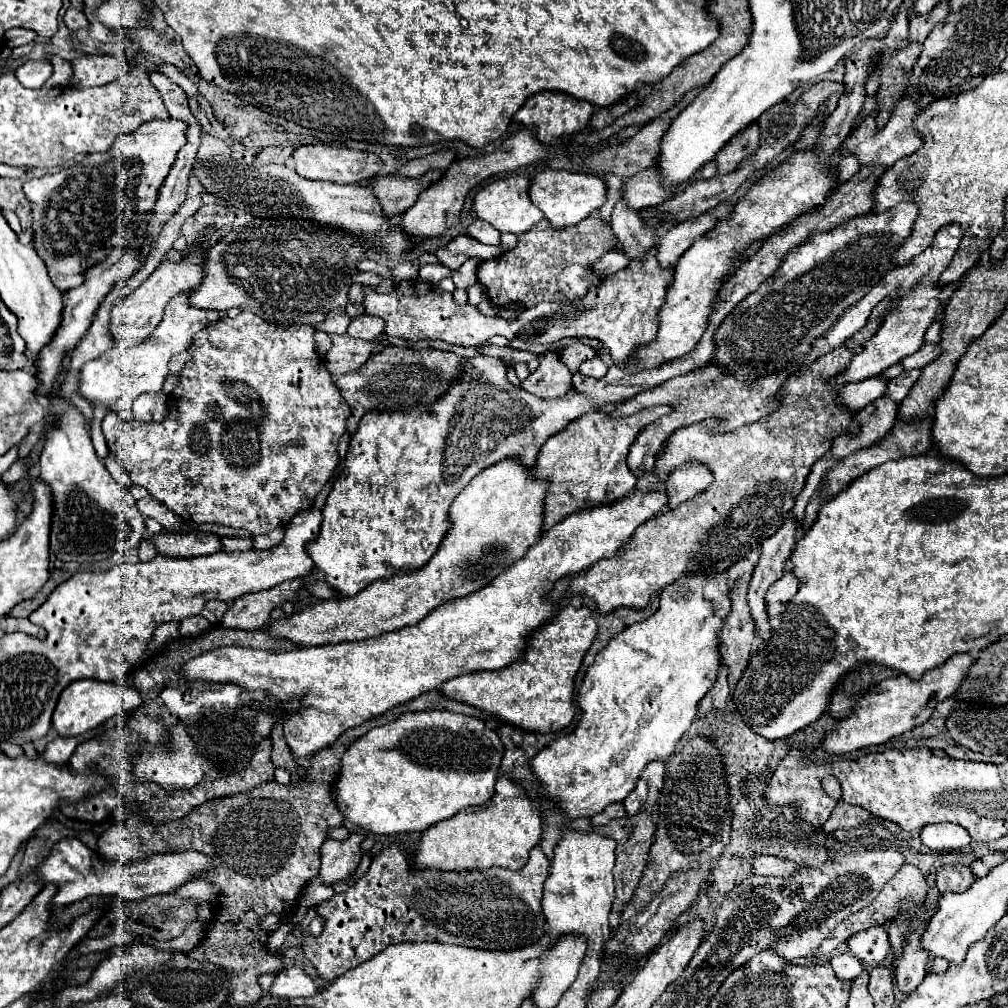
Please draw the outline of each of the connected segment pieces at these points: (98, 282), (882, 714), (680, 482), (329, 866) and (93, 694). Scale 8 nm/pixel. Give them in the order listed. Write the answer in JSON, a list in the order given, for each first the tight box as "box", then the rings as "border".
[{"box":[36,243,140,395],"border":[[[140,243],[132,245],[132,247],[118,247],[114,249],[108,259],[96,267],[92,267],[88,273],[86,273],[86,281],[78,287],[78,289],[70,289],[66,295],[68,295],[68,301],[64,303],[64,311],[62,311],[62,325],[58,329],[58,333],[54,335],[54,339],[50,341],[50,345],[44,347],[42,355],[40,355],[40,387],[36,389],[38,395],[46,395],[52,391],[52,385],[54,385],[54,379],[56,379],[56,373],[60,371],[60,363],[62,363],[62,357],[66,357],[66,351],[72,351],[80,339],[86,335],[90,323],[92,323],[92,317],[102,301],[102,297],[106,297],[112,287],[120,281],[126,281],[138,267],[140,267],[140,253],[138,253],[138,247]]]},{"box":[824,653,976,753],"border":[[[960,653],[960,655],[952,655],[944,665],[932,671],[926,671],[920,681],[910,681],[906,675],[898,675],[894,679],[886,679],[878,683],[870,693],[866,693],[858,701],[852,715],[842,719],[836,725],[834,733],[826,735],[824,739],[826,751],[848,753],[848,751],[856,751],[856,749],[870,747],[870,745],[882,745],[890,741],[892,737],[898,737],[904,731],[910,731],[912,727],[922,725],[924,721],[932,717],[934,707],[940,701],[948,699],[958,689],[958,685],[962,683],[962,677],[966,677],[966,669],[970,669],[974,661],[976,657],[968,653]]]},{"box":[666,463,712,509],"border":[[[690,463],[690,465],[678,467],[666,481],[666,493],[670,497],[668,507],[674,509],[682,501],[708,489],[710,483],[712,483],[712,475],[704,465]]]},{"box":[318,833,364,887],"border":[[[352,833],[344,841],[326,841],[320,849],[322,853],[322,865],[320,865],[320,875],[318,879],[326,885],[332,887],[338,881],[344,881],[354,875],[358,863],[360,863],[360,843],[364,835]]]},{"box":[52,679,142,737],"border":[[[80,679],[70,683],[62,695],[60,701],[56,705],[54,717],[52,717],[52,725],[58,731],[60,737],[76,737],[76,735],[84,735],[92,729],[102,727],[106,721],[110,721],[112,717],[132,711],[142,703],[140,695],[136,689],[126,687],[122,683],[104,683],[104,681],[96,681],[96,679]]]}]

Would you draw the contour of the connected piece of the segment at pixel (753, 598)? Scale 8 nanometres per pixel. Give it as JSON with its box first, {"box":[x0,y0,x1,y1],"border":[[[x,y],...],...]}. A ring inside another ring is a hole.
{"box":[748,517,804,641],"border":[[[792,517],[790,521],[786,521],[782,525],[782,529],[778,533],[768,537],[762,543],[762,555],[752,573],[752,581],[750,581],[750,589],[748,589],[748,605],[752,609],[756,629],[764,641],[770,639],[770,631],[772,631],[772,627],[768,623],[764,593],[774,581],[778,581],[782,577],[784,563],[790,559],[794,541],[796,541],[796,533],[802,531],[802,527],[804,527],[804,523]]]}

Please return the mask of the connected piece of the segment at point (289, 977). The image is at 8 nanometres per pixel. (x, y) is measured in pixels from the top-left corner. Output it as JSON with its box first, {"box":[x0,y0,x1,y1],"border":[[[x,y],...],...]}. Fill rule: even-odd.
{"box":[270,967,318,999],"border":[[[288,967],[276,975],[270,995],[292,999],[292,997],[312,997],[316,991],[318,985],[310,975],[306,975],[300,967]]]}

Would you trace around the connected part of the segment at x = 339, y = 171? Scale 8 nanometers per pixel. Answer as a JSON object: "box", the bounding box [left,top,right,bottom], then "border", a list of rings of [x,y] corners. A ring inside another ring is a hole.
{"box":[294,145,382,185],"border":[[[300,145],[294,151],[296,161],[296,173],[304,179],[320,179],[320,181],[332,181],[338,185],[350,185],[364,179],[374,177],[382,169],[382,161],[378,155],[368,151],[356,151],[346,147],[332,147],[332,145]]]}

